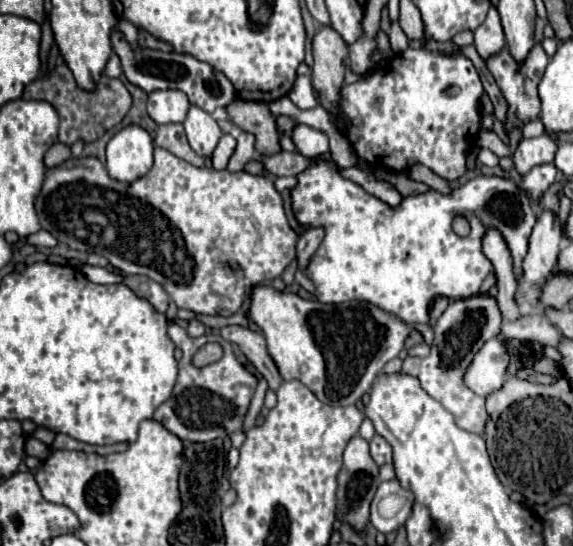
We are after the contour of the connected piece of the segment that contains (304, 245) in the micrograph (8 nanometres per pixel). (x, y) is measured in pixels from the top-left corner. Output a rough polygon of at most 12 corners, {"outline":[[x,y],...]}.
{"outline":[[309,228],[297,244],[297,260],[307,266],[321,240],[323,228]]}

